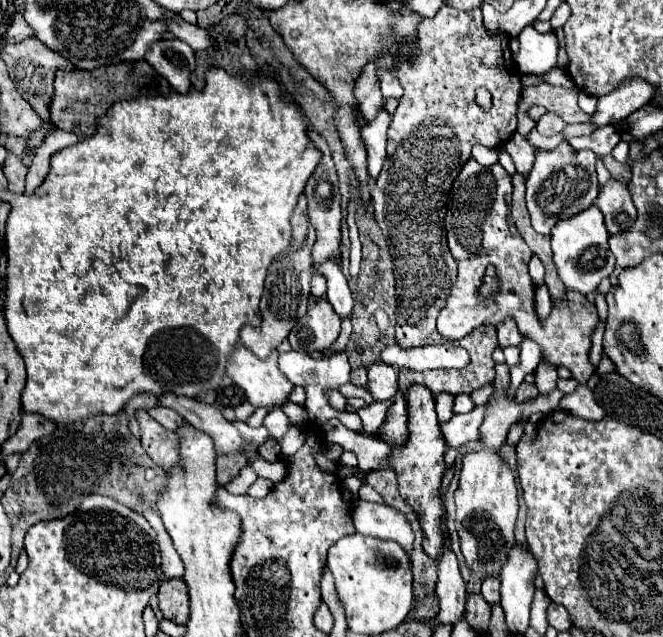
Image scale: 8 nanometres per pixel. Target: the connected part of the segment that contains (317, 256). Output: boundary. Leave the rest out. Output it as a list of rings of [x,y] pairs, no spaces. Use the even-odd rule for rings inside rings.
[[[308,129],[308,139],[320,149],[322,159],[314,171],[314,175],[308,179],[306,183],[306,197],[308,197],[308,213],[310,213],[310,221],[316,229],[316,243],[312,249],[312,257],[314,263],[320,263],[320,259],[326,259],[326,255],[340,255],[340,219],[342,219],[342,211],[340,211],[340,193],[338,193],[338,177],[336,177],[336,169],[334,169],[334,161],[330,157],[330,149],[326,145],[326,139],[316,131],[316,129]]]

